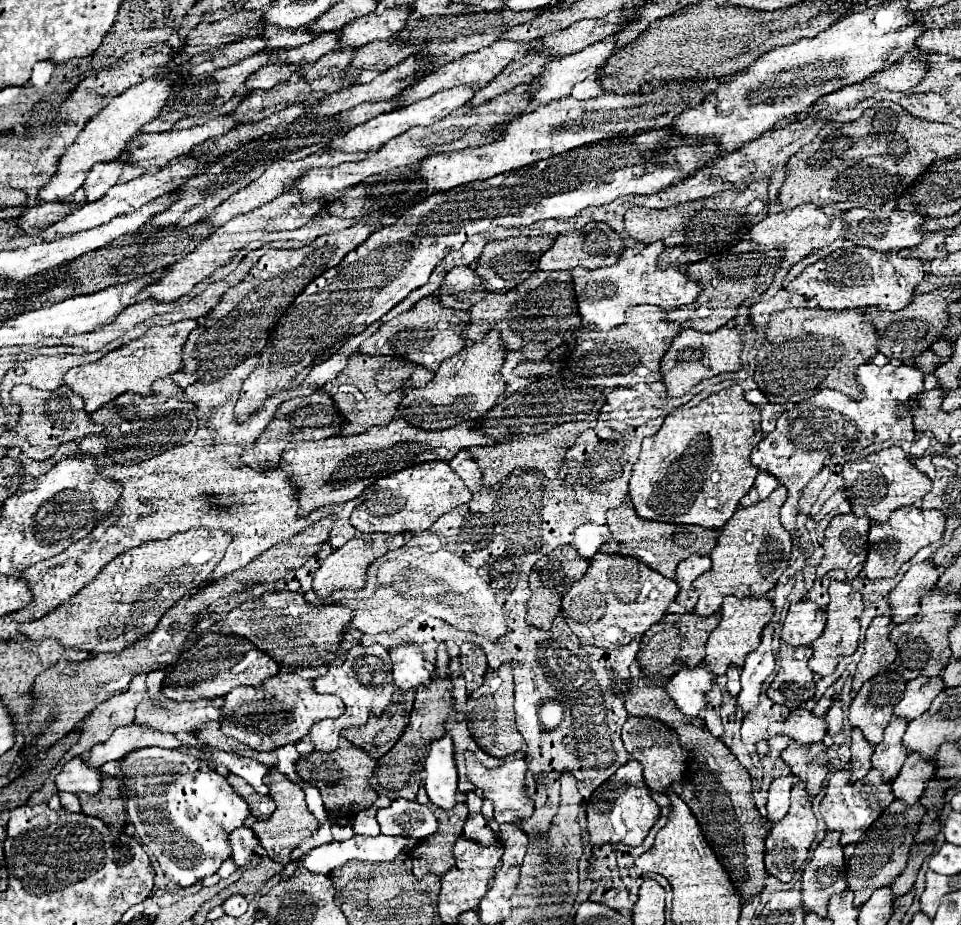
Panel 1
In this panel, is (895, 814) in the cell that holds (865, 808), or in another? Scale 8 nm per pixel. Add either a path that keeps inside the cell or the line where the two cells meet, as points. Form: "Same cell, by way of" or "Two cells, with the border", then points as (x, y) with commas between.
Two cells, with the border (844, 848), (846, 845), (859, 841), (860, 837), (868, 830), (868, 827), (882, 815), (895, 799)

